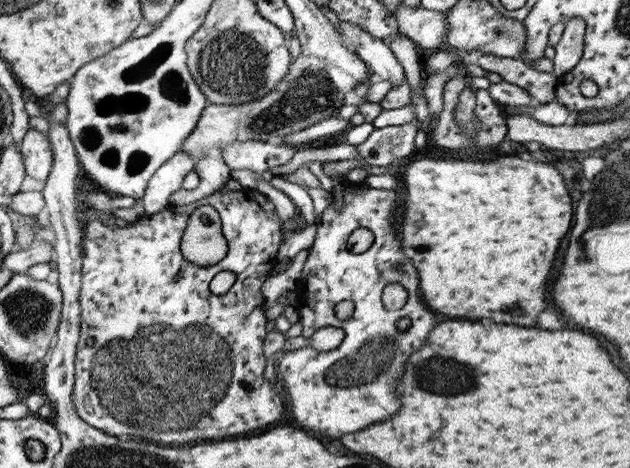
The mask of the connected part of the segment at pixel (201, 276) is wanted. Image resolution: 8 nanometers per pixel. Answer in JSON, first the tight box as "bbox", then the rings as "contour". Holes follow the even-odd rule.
{"bbox":[71,187,283,447],"contour":[[[241,187],[241,190],[229,191],[225,194],[216,191],[202,199],[182,206],[166,207],[158,213],[142,215],[136,222],[128,223],[124,227],[106,227],[104,223],[96,221],[84,222],[82,227],[81,251],[81,285],[78,302],[79,338],[76,346],[74,361],[73,389],[71,392],[72,407],[77,416],[94,429],[117,438],[148,439],[157,445],[170,447],[190,447],[200,445],[206,441],[220,441],[224,435],[242,435],[266,429],[268,425],[276,425],[282,415],[283,401],[281,389],[276,388],[272,381],[264,379],[264,356],[262,352],[262,339],[266,335],[266,320],[264,317],[265,300],[261,294],[262,283],[270,276],[275,263],[277,263],[277,250],[282,240],[280,233],[280,219],[274,205],[256,189]],[[201,205],[213,207],[221,221],[221,233],[227,244],[226,256],[215,265],[207,267],[196,266],[196,263],[185,261],[179,251],[179,240],[188,222],[190,212]],[[221,271],[229,271],[236,276],[236,281],[229,291],[222,295],[213,295],[208,290],[210,280]]]}

